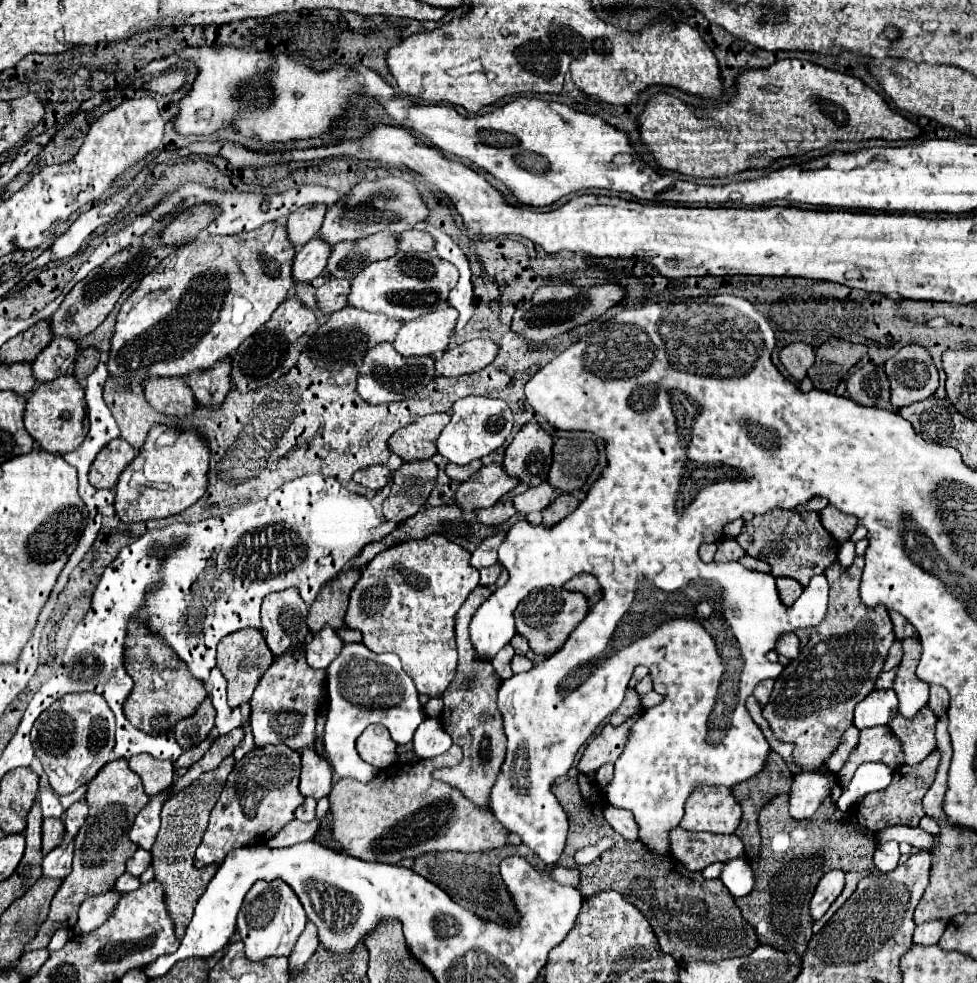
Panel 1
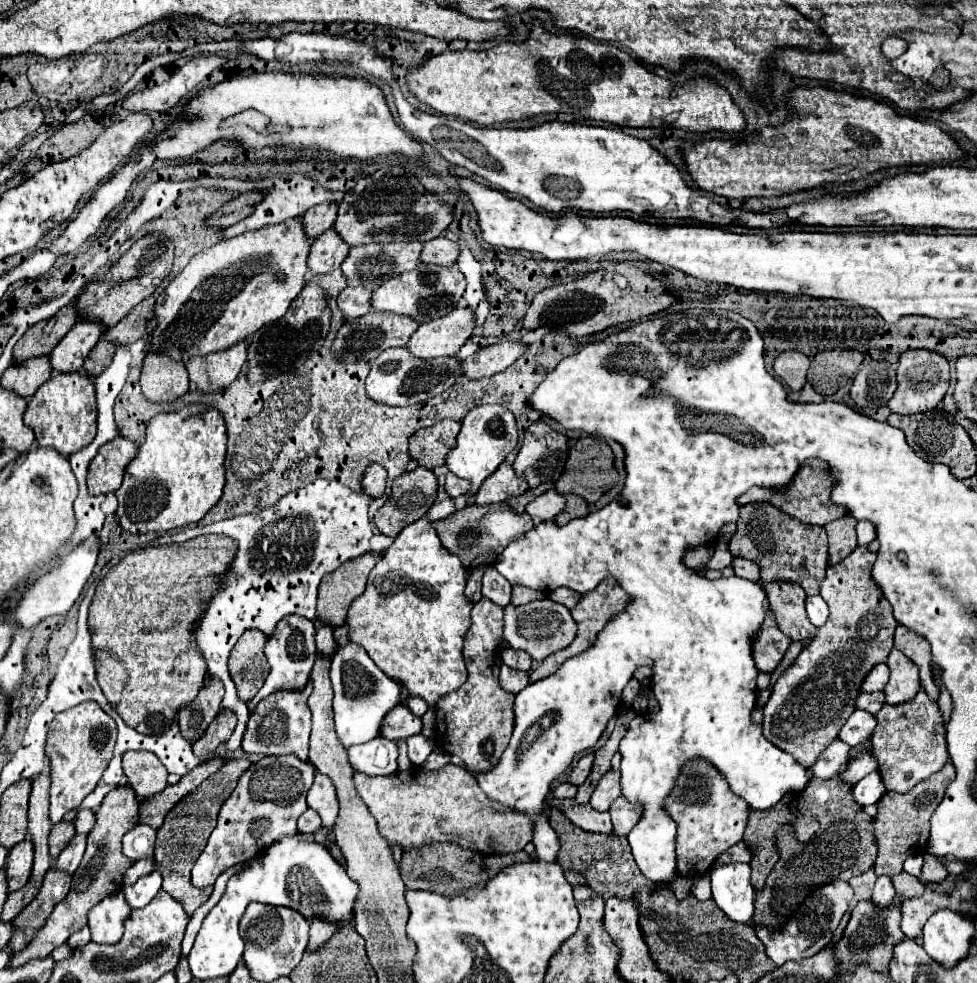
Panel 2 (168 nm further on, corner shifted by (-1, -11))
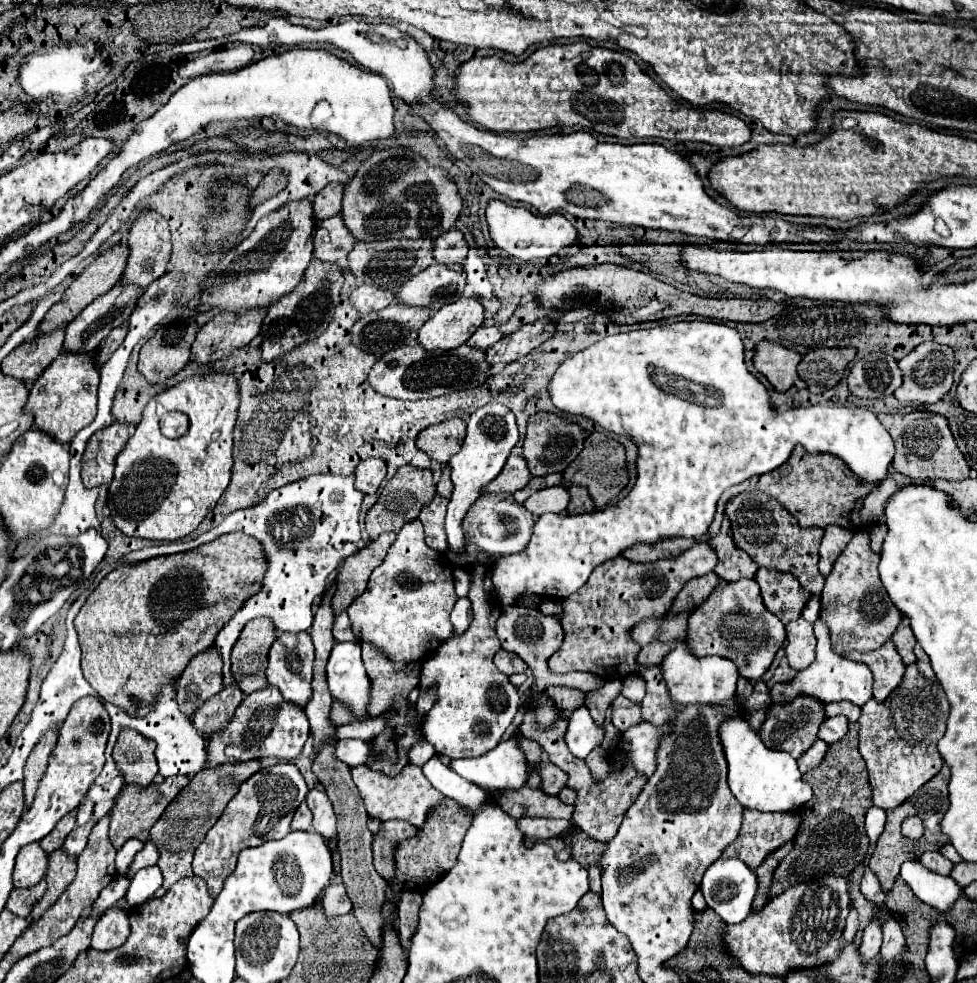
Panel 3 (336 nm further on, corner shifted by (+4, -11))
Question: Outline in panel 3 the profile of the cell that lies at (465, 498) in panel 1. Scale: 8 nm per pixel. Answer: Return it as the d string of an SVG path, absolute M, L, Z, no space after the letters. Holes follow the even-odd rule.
M511 454L501 470L501 474L483 488L483 494L513 494L527 486L531 474L527 470L527 462L521 456Z

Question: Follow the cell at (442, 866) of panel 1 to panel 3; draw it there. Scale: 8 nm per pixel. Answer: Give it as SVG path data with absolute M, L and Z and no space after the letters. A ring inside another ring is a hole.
M383 822L381 832L375 834L373 840L373 864L377 872L393 882L397 866L395 866L395 848L403 842L417 836L417 828L409 822Z

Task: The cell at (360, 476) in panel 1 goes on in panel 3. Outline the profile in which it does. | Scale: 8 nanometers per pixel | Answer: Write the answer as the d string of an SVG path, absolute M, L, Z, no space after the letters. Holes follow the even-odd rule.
M367 458L355 468L355 488L363 494L375 494L385 478L385 462L381 458Z

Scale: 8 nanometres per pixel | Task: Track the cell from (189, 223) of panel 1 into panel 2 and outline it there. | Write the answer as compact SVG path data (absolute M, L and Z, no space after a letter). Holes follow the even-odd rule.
M252 190L252 192L240 194L238 198L226 202L226 204L222 206L222 210L218 210L218 212L214 214L214 218L210 220L210 224L212 224L214 228L218 228L218 226L228 228L228 226L244 220L246 216L250 216L250 214L254 212L254 208L256 208L262 200L264 200L264 192L262 192L262 190Z

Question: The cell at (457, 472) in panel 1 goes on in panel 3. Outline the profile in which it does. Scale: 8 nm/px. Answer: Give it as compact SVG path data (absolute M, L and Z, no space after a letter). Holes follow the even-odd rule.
M445 464L443 468L441 468L441 480L437 482L437 494L441 494L443 498L449 498L451 496L451 492L453 492L453 482L451 482L451 476L449 476L449 466Z

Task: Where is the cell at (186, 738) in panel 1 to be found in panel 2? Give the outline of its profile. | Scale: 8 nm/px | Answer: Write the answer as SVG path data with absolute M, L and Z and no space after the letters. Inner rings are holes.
M206 678L206 686L202 686L198 698L194 698L190 706L184 706L178 712L178 724L186 740L194 742L204 734L208 724L220 712L222 696L224 696L222 682L218 682L218 678Z

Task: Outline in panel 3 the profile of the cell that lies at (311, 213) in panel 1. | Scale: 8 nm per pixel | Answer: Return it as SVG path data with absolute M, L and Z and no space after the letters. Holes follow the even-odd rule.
M343 184L327 186L321 194L313 200L313 216L317 222L323 222L335 214L341 212L341 196L343 196Z

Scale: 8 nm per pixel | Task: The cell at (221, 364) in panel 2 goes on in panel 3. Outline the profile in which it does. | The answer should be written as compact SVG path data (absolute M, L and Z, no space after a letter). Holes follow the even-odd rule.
M257 310L257 314L241 314L241 318L229 318L227 314L217 314L211 318L197 334L191 354L197 364L213 364L215 360L231 356L241 346L247 346L261 328L267 310Z

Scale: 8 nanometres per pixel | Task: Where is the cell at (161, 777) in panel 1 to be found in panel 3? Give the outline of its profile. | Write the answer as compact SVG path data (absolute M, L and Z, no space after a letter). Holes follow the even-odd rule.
M121 730L113 748L113 760L127 784L145 788L157 776L155 746L135 730Z

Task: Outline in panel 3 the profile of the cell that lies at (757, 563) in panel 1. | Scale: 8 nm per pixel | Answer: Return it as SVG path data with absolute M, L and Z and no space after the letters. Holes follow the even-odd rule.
M723 520L721 532L717 536L709 536L709 544L713 544L713 548L717 550L719 556L719 564L717 564L717 574L727 580L727 582L737 582L741 578L753 578L757 572L757 564L749 558L749 554L745 554L743 550L737 550L737 546L733 544L733 536L731 536L731 528L729 528L729 520Z

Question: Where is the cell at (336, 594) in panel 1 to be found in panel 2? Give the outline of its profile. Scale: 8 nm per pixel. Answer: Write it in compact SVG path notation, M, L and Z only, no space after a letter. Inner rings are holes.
M366 552L362 558L344 562L338 570L326 574L318 590L318 620L332 628L346 622L348 606L358 598L364 588L370 570L382 558L384 552Z

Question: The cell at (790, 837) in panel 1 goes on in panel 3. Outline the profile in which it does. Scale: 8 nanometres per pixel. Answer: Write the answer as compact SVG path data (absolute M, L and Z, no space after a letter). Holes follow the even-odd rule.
M853 722L849 724L847 736L829 746L821 766L803 776L803 780L811 784L815 796L797 810L797 814L801 814L803 828L795 836L795 848L773 872L769 898L801 882L813 882L825 876L849 876L855 866L865 862L869 852L869 836L863 828L863 820L867 808L871 806L871 786L867 778L867 766L857 744L859 726Z

